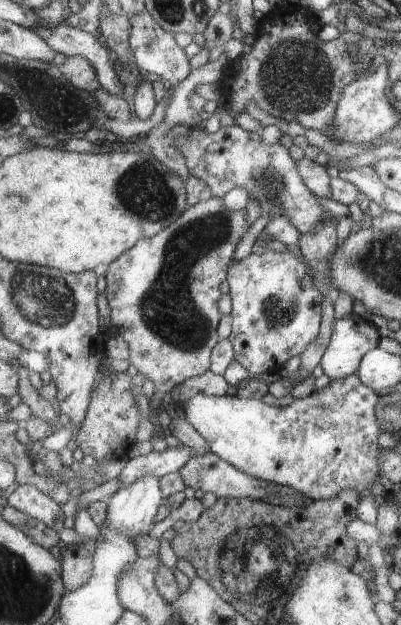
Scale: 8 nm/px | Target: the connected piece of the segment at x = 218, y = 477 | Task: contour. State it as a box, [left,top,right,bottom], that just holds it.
[179,452,313,509]

